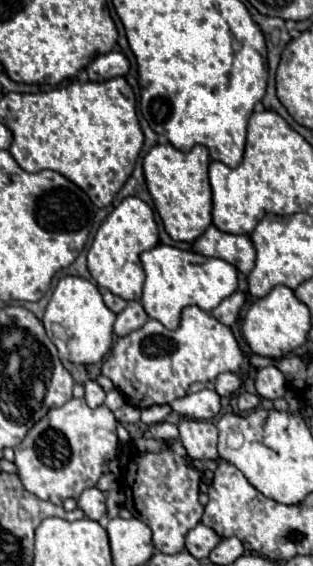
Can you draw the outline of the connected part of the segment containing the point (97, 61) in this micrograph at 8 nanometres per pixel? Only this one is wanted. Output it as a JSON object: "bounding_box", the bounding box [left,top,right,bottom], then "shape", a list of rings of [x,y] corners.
{"bounding_box":[85,52,129,82],"shape":[[[109,52],[109,54],[95,56],[85,70],[87,70],[89,80],[105,82],[109,78],[125,76],[129,70],[129,60],[121,52]]]}

